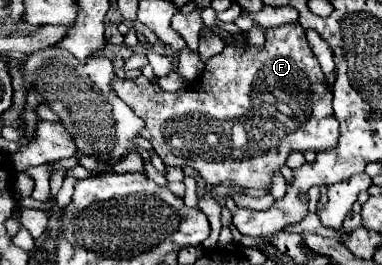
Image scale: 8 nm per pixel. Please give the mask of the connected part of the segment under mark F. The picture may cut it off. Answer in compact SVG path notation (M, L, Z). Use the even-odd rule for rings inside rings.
M287 23L267 29L265 37L267 41L261 51L247 47L243 49L243 53L239 53L239 49L225 47L219 55L205 61L205 71L199 77L199 89L197 85L193 85L187 91L167 93L161 87L151 85L149 79L141 75L135 79L115 77L111 81L115 95L119 95L119 99L123 99L133 109L133 113L145 121L145 127L139 131L139 135L153 145L165 165L189 165L197 169L199 175L211 185L219 185L231 179L241 187L265 189L271 183L271 175L279 173L291 151L303 153L311 149L319 153L335 147L339 139L339 121L335 119L331 107L333 93L325 83L319 61L309 49L303 27L299 23ZM225 123L241 123L247 133L247 143L235 145L233 127L223 127Z

